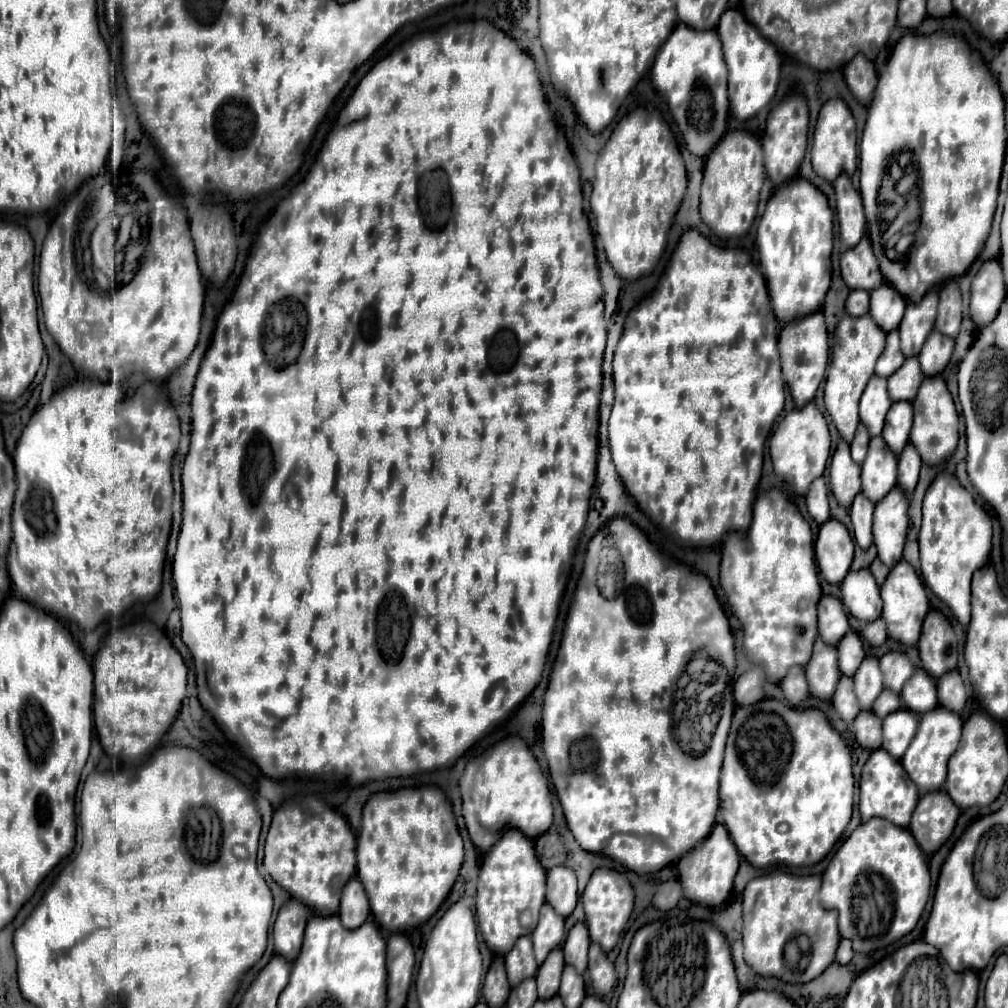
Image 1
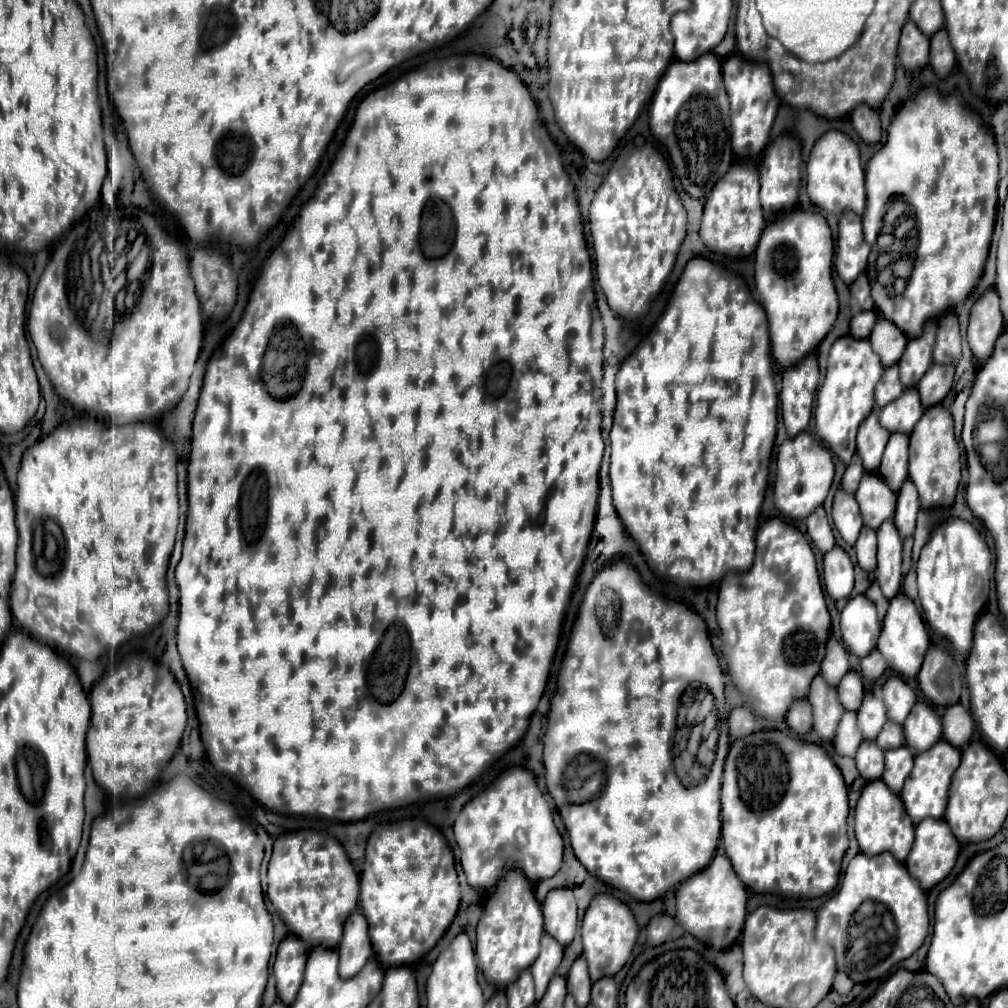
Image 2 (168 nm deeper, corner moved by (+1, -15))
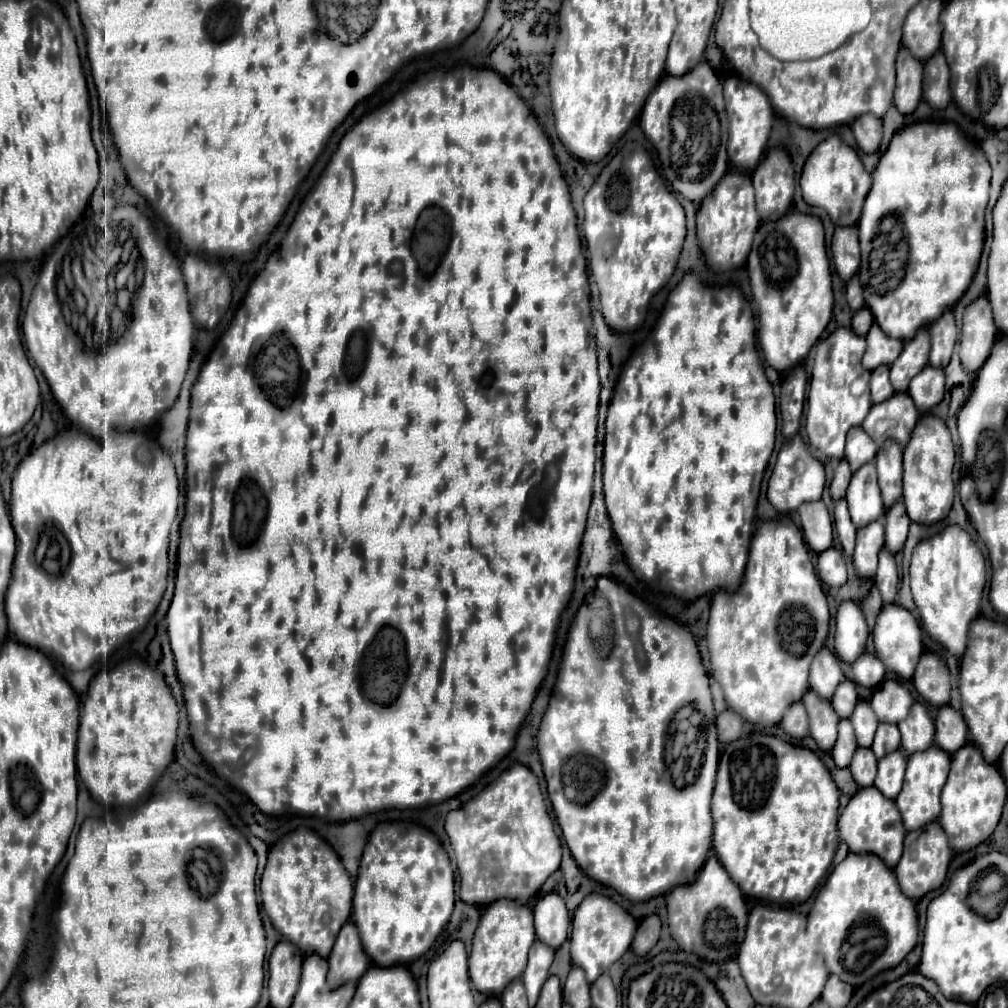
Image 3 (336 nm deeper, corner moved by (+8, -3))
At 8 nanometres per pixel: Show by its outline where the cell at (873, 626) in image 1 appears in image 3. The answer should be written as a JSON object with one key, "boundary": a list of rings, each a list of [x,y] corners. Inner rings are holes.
{"boundary":[[[865,652],[855,660],[853,664],[853,680],[865,688],[875,688],[881,680],[885,678],[885,666],[883,662],[875,656]]]}

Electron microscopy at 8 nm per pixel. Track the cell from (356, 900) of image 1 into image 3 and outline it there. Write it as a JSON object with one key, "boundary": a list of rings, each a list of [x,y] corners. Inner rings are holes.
{"boundary":[[[349,920],[339,930],[335,948],[329,956],[329,984],[335,988],[345,982],[357,982],[367,966],[369,960],[359,944],[359,932],[355,932],[355,924]]]}

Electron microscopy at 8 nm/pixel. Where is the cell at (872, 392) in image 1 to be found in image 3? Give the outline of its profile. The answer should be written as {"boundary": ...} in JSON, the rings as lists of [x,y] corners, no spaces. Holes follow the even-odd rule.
{"boundary":[[[851,428],[851,432],[847,432],[847,448],[845,448],[845,458],[851,464],[851,470],[859,470],[863,464],[871,462],[877,454],[877,446],[873,442],[871,436],[867,436],[867,432],[863,432],[863,428]]]}

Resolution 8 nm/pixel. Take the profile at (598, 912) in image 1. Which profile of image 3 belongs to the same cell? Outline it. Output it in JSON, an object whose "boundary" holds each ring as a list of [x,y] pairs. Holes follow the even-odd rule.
{"boundary":[[[589,894],[573,914],[571,932],[571,962],[585,970],[587,980],[595,982],[613,962],[617,962],[625,950],[631,946],[633,934],[637,930],[637,920],[617,902],[603,894]]]}

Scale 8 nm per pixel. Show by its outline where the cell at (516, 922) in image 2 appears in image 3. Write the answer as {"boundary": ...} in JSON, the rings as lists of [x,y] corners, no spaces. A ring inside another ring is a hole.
{"boundary":[[[495,900],[481,910],[481,920],[473,934],[469,954],[469,976],[475,988],[487,996],[499,998],[503,988],[523,974],[527,964],[527,952],[535,942],[535,928],[531,920],[531,908],[515,900]]]}

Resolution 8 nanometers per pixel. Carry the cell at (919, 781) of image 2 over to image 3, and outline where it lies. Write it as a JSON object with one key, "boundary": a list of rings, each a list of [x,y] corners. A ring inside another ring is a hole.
{"boundary":[[[935,746],[927,748],[927,752],[915,752],[915,756],[909,756],[903,788],[901,788],[899,796],[895,798],[895,804],[903,816],[905,830],[919,830],[927,822],[937,820],[937,816],[941,812],[939,796],[941,796],[943,784],[947,782],[949,764],[951,764],[951,756],[947,756],[947,752],[943,752],[943,748],[935,748]]]}

